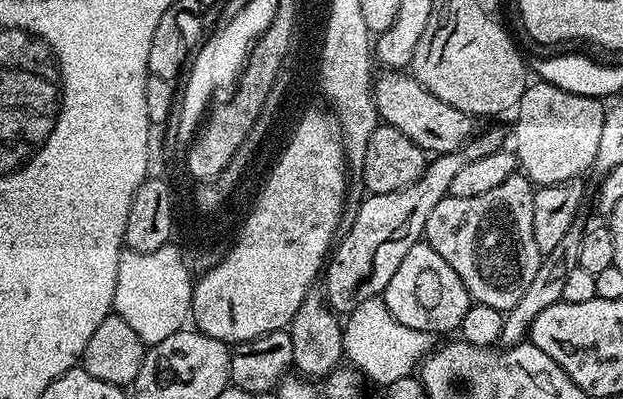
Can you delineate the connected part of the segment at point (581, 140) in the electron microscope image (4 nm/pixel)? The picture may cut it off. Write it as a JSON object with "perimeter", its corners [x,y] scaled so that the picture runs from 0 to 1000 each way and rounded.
{"perimeter":[[[851,203],[844,213],[839,241],[828,261],[830,308],[823,316],[822,363],[827,368],[835,434],[841,436],[857,469],[867,471],[884,461],[904,461],[918,446],[933,446],[952,426],[955,381],[961,381],[961,348],[968,343],[968,301],[974,266],[973,258],[965,258],[970,253],[963,243],[950,233],[933,236],[939,231],[909,221],[892,206],[860,203]]]}

